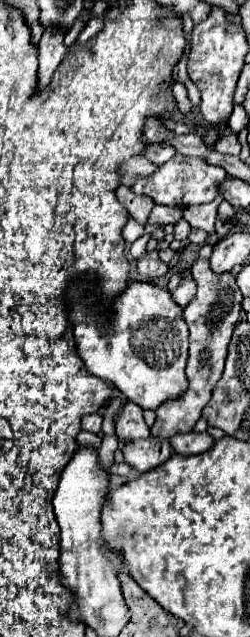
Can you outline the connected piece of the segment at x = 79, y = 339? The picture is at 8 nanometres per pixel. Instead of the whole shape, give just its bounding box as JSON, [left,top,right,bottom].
[68,283,188,411]

